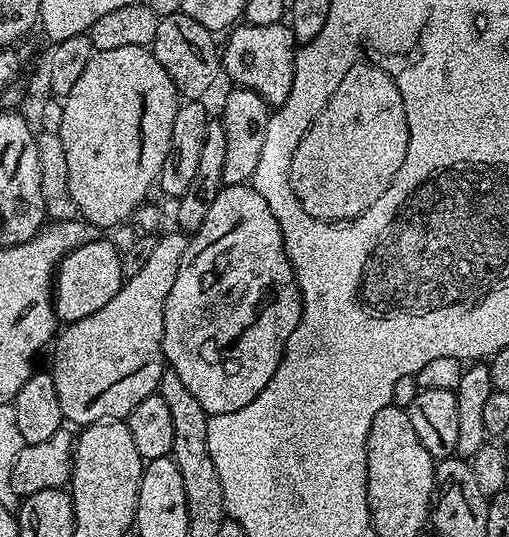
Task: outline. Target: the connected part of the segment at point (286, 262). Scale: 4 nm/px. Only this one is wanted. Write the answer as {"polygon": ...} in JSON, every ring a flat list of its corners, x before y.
{"polygon":[[250,183,220,187,217,198,213,198,213,206,209,206,209,214,205,214,205,222,199,227,198,232,190,237,185,254,181,258,181,270,177,270,177,282,173,282,173,290,163,307,163,358,166,367,175,372,177,378,181,378,181,382,185,382,185,390,189,390,189,394,193,394,193,398,201,402,208,417,241,410,241,406,249,406,249,402,253,402,253,398,257,398,257,394,265,390,269,378,273,378,277,366,283,360,285,342,289,342,289,334,293,334,301,318,302,309,303,302,299,298,295,271,291,259,287,256,283,235,277,226,277,218,273,218,265,198,261,198,261,194,257,194,257,190,252,188]]}

